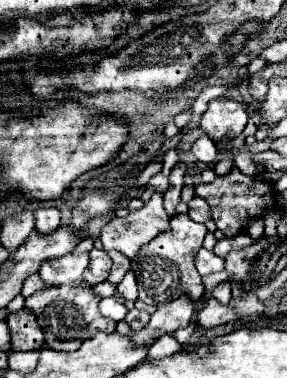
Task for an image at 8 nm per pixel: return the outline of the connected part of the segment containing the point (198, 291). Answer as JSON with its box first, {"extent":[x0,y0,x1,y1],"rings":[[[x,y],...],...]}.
{"extent":[132,215,208,307],"rings":[[[174,215],[172,229],[164,231],[162,235],[146,243],[146,247],[138,251],[138,259],[132,261],[132,271],[136,275],[138,291],[140,291],[138,299],[156,307],[180,297],[182,293],[188,293],[194,301],[200,299],[204,293],[204,285],[202,285],[200,273],[194,267],[194,257],[196,257],[196,251],[202,247],[206,233],[208,229],[192,221],[188,215]]]}

